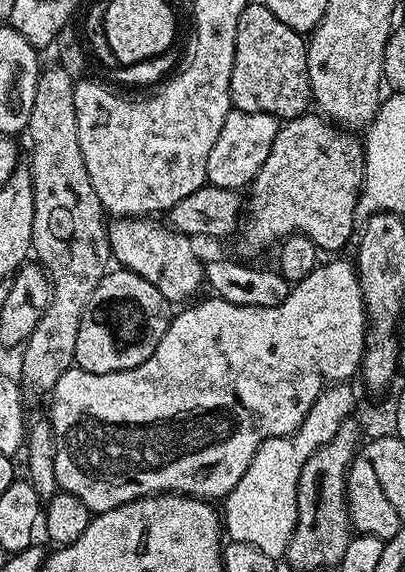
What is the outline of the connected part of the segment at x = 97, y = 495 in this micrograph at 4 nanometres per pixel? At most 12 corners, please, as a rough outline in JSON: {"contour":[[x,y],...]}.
{"contour":[[357,269],[194,302],[135,369],[59,377],[91,513],[221,501],[361,369]]}

